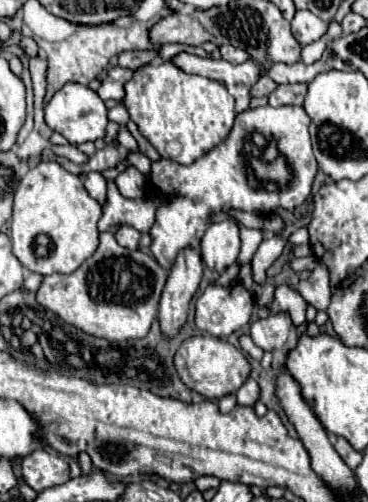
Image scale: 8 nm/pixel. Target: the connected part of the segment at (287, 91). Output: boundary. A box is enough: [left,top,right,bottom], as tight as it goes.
[269,85,307,105]

